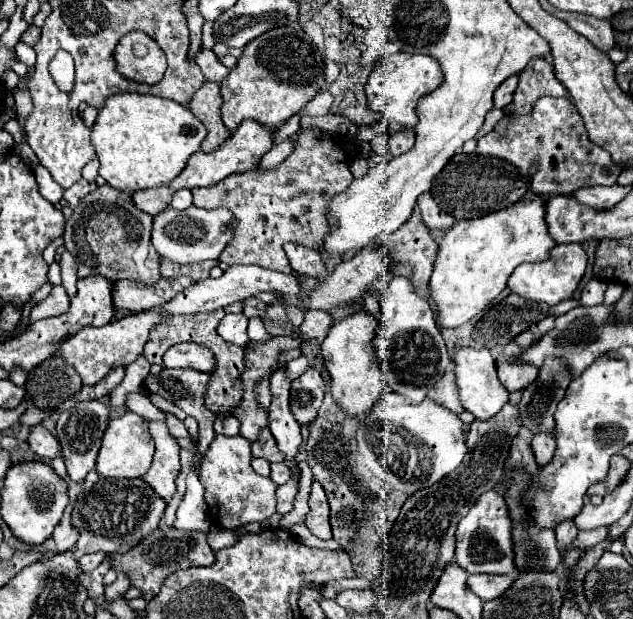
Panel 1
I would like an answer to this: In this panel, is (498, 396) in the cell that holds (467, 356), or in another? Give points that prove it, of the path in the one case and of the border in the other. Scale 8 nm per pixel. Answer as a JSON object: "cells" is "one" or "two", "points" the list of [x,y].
{"cells":"one","points":[[476,380]]}

